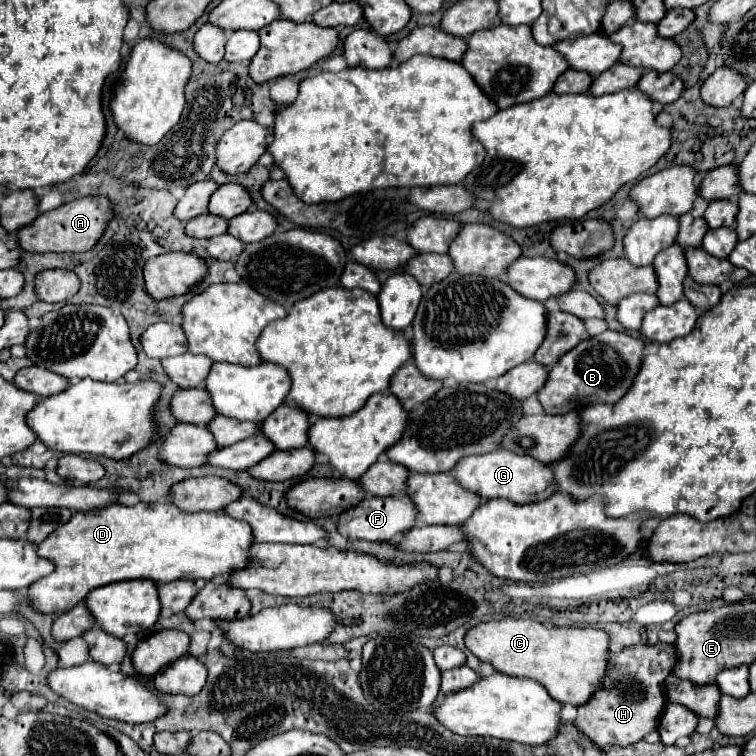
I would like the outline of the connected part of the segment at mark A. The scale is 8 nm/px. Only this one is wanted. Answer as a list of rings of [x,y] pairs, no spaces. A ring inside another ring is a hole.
[[[87,196],[81,200],[73,200],[55,210],[43,212],[33,222],[33,226],[25,226],[23,230],[19,230],[19,244],[25,252],[87,252],[101,240],[113,216],[113,202],[109,202],[109,198],[105,196]]]

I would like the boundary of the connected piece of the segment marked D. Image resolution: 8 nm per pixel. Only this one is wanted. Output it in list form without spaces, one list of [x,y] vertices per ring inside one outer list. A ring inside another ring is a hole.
[[[135,504],[135,506],[105,506],[105,510],[77,512],[67,524],[61,524],[45,542],[37,546],[39,556],[49,558],[55,564],[55,572],[29,586],[33,608],[49,612],[65,612],[87,598],[87,594],[99,586],[107,586],[121,580],[149,578],[157,584],[173,580],[211,580],[215,576],[233,574],[249,564],[249,550],[253,546],[251,526],[247,522],[229,518],[225,512],[183,512],[175,504]]]

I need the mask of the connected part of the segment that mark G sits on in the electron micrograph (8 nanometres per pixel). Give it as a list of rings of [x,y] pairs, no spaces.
[[[495,450],[481,456],[465,456],[459,464],[451,470],[459,484],[483,498],[507,498],[511,502],[537,502],[549,498],[555,492],[555,478],[553,468],[549,464],[541,464],[535,458],[513,454],[511,450]]]

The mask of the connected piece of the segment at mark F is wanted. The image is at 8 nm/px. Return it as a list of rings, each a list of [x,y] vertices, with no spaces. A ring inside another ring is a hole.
[[[367,496],[361,504],[355,508],[349,508],[339,516],[339,532],[349,538],[363,538],[363,540],[393,540],[397,534],[405,534],[415,526],[417,508],[409,498],[395,496],[395,498],[379,498],[379,496]]]

